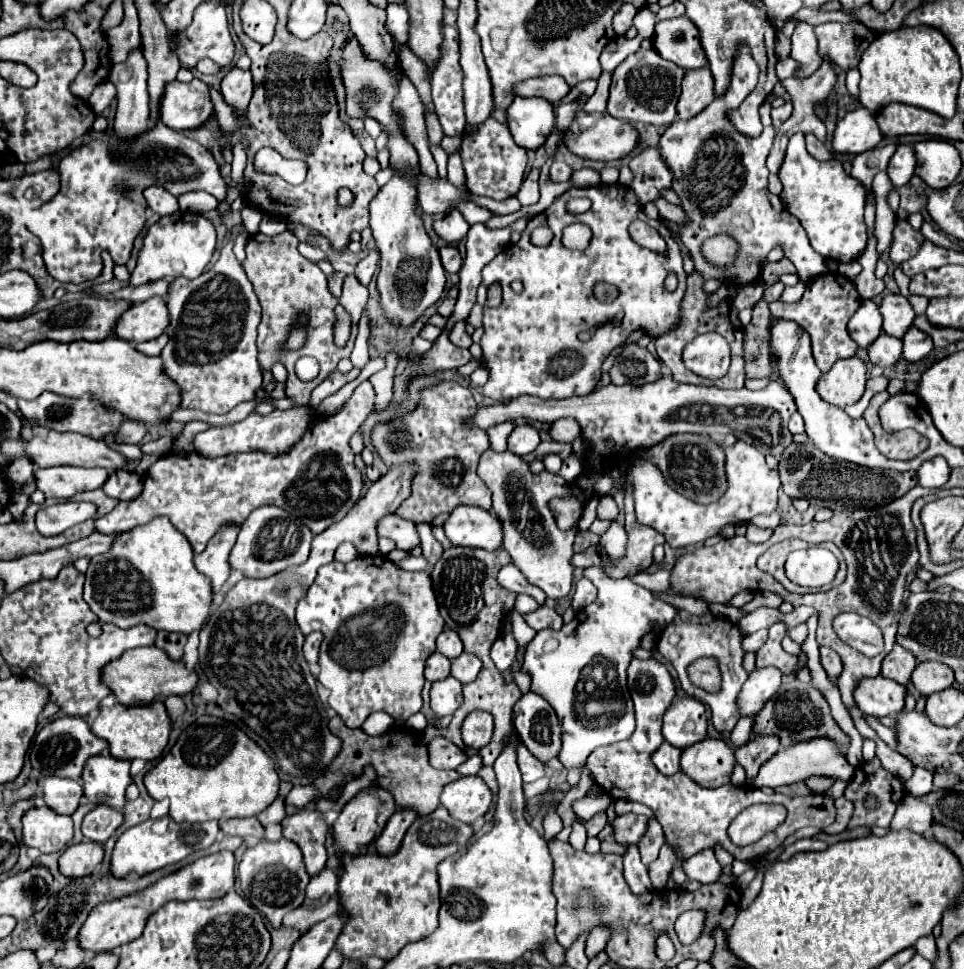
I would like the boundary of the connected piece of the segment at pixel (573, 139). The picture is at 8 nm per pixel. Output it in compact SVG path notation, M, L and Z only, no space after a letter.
M579 112L571 128L563 134L563 144L577 156L589 158L589 160L601 160L601 162L611 162L611 160L621 160L627 154L631 154L637 144L639 144L639 132L625 120L613 118L609 112Z

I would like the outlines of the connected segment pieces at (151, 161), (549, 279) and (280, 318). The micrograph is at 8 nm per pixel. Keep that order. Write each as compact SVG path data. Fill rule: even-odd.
M163 122L151 124L147 132L131 140L121 140L113 132L103 132L101 138L69 150L69 154L59 160L57 170L61 174L61 188L55 198L41 204L33 212L29 230L41 240L43 262L47 266L47 272L55 280L69 282L69 284L81 284L85 280L97 278L99 272L103 270L103 262L101 262L103 250L111 252L115 264L127 264L133 252L133 242L143 230L143 224L147 220L145 218L147 202L143 196L145 188L163 186L173 196L181 196L193 190L203 190L213 194L217 200L223 200L227 190L227 184L219 172L219 164L215 162L213 154L199 142L187 138L185 134L167 128Z
M601 184L591 188L573 188L559 196L545 212L533 216L527 224L527 228L521 234L521 240L517 244L509 244L495 260L491 260L483 268L483 284L477 294L477 302L485 308L483 312L483 336L479 340L483 348L483 366L489 372L489 380L483 386L483 394L493 400L511 400L521 394L537 396L543 400L555 398L571 398L571 396L583 396L587 392L593 392L599 376L601 376L601 364L605 358L619 348L619 336L623 342L629 338L631 332L637 328L647 328L649 336L661 336L667 330L671 330L677 324L679 318L679 304L685 292L685 270L683 270L683 254L677 244L677 240L671 236L671 232L659 222L649 220L653 228L659 230L659 234L665 238L669 246L669 254L661 256L657 252L651 252L639 244L635 244L627 232L629 224L633 220L647 222L649 218L641 212L641 204L637 196L631 192L631 188L621 184ZM587 196L591 198L591 208L583 214L571 214L567 210L567 202L571 198ZM573 222L583 222L591 228L593 236L585 250L569 250L561 244L561 232L565 226ZM539 226L547 226L553 232L553 240L547 246L535 246L531 244L531 232ZM669 272L677 274L679 286L675 292L665 292L663 280ZM521 280L523 292L511 292L511 282ZM597 282L609 282L619 288L619 298L615 302L603 304L593 296L593 286ZM491 284L499 284L503 292L503 300L497 308L489 308L487 302L487 290Z
M283 232L283 234L275 236L277 246L271 246L271 238L263 236L263 240L257 240L257 236L251 236L249 248L245 250L247 258L243 262L243 268L263 306L263 320L259 324L259 338L257 338L259 364L261 364L261 368L269 370L275 360L283 360L283 364L287 366L287 372L289 372L287 396L293 398L297 402L297 406L307 406L311 390L325 380L325 376L337 366L337 362L341 358L349 358L349 354L353 350L353 342L357 337L357 320L366 306L369 293L368 288L363 286L354 275L348 275L344 279L341 296L335 298L333 294L329 294L327 276L313 262L305 260L299 254L295 242L297 242L297 238L291 232ZM338 304L343 306L351 316L351 336L349 336L349 342L345 344L345 348L337 348L333 342L333 326L337 322L335 306ZM299 316L305 316L309 320L307 340L305 340L305 346L301 348L301 352L305 356L317 358L317 362L321 366L319 376L311 382L301 382L295 376L293 358L287 356L289 352L285 352L285 348L283 348L283 344L289 336L289 330L293 328L295 320L299 320Z

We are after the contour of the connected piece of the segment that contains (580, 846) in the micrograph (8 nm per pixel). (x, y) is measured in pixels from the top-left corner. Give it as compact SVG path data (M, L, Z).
M575 821L569 837L569 843L575 850L583 850L587 840L587 832L584 825Z

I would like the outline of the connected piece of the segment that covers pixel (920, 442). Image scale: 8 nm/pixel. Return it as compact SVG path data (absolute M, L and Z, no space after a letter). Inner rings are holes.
M879 392L871 398L869 408L865 410L863 418L867 420L869 428L873 430L874 442L877 449L889 458L897 460L907 460L917 456L927 448L927 440L915 432L915 430L903 430L903 432L887 432L881 426L879 420L879 408L889 400L887 392Z

